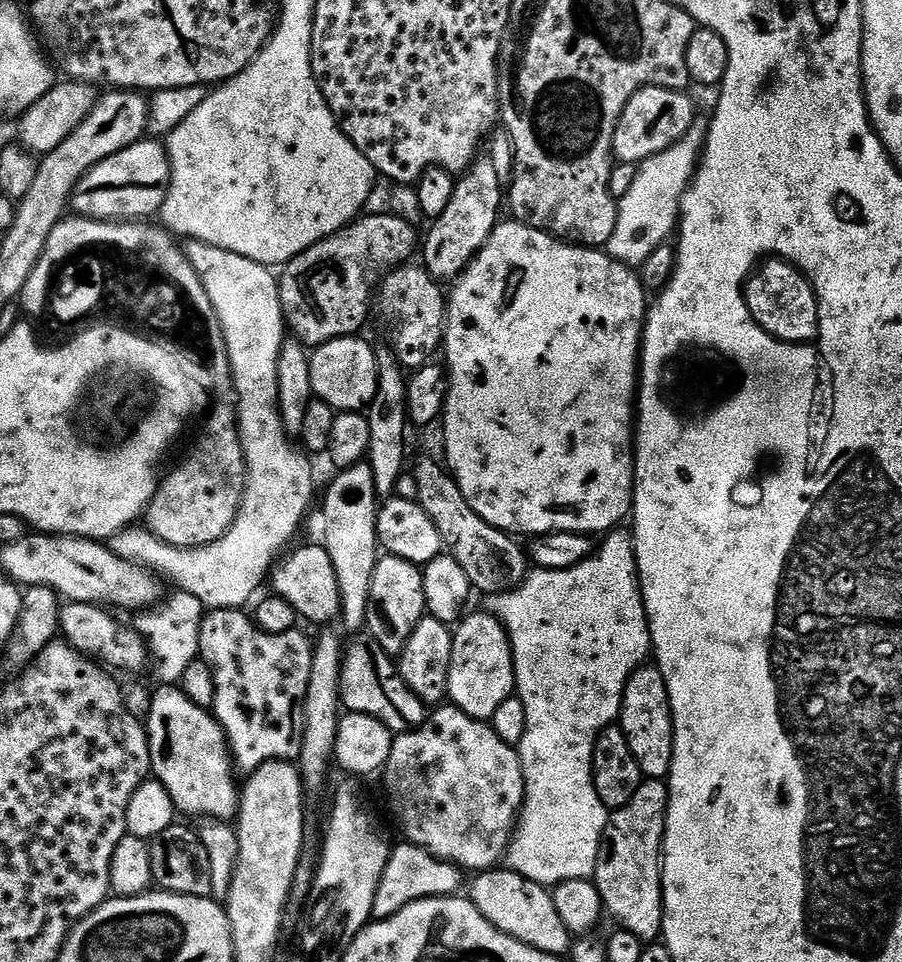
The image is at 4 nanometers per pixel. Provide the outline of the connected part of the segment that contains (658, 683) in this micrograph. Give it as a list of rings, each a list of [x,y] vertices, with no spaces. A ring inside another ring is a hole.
[[[641,666],[624,687],[624,701],[620,707],[618,727],[624,731],[630,750],[649,780],[664,780],[672,765],[674,738],[672,737],[672,707],[668,701],[666,682],[660,669]]]

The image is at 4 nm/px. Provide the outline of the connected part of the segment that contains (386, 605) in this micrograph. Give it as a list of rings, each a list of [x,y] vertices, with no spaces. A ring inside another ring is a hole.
[[[381,555],[376,561],[374,578],[370,582],[370,602],[366,632],[390,657],[399,657],[404,644],[414,634],[418,622],[426,615],[424,606],[424,573],[421,565],[406,562],[406,558]]]

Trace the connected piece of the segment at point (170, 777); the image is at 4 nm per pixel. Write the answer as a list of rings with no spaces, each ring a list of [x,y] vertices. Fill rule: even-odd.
[[[157,687],[152,693],[146,731],[152,759],[151,775],[168,791],[176,803],[177,813],[209,816],[207,819],[212,822],[237,819],[242,792],[238,784],[236,788],[237,773],[234,771],[228,737],[209,709],[190,702],[179,687]]]

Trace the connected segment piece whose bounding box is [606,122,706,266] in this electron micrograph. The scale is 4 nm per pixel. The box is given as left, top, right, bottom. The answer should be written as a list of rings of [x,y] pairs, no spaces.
[[[696,122],[679,144],[654,154],[639,165],[634,184],[618,200],[616,229],[606,245],[609,256],[629,266],[639,266],[654,254],[659,244],[669,239],[671,232],[673,235],[677,231],[684,193],[695,177],[705,139],[705,125]]]

